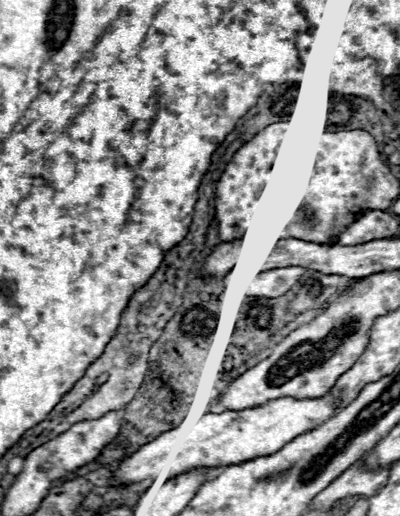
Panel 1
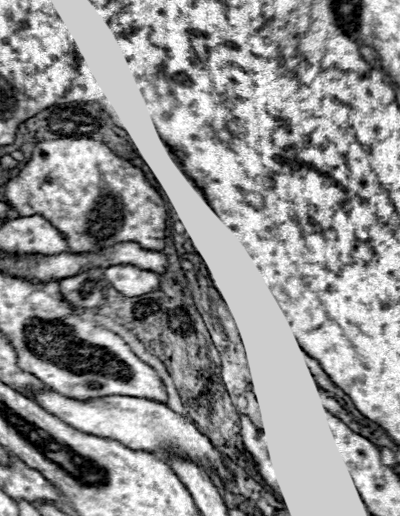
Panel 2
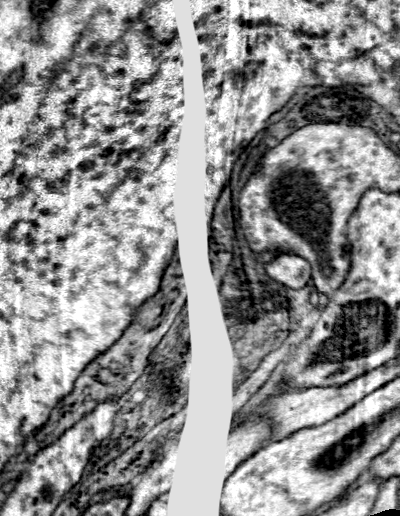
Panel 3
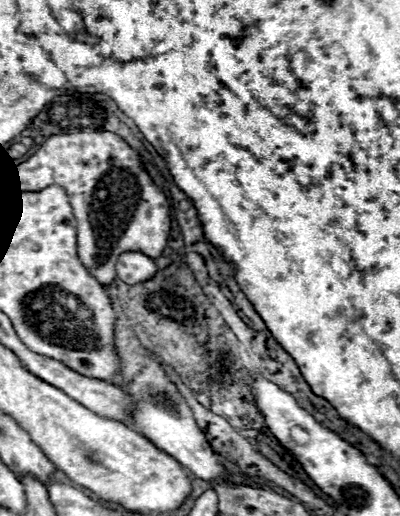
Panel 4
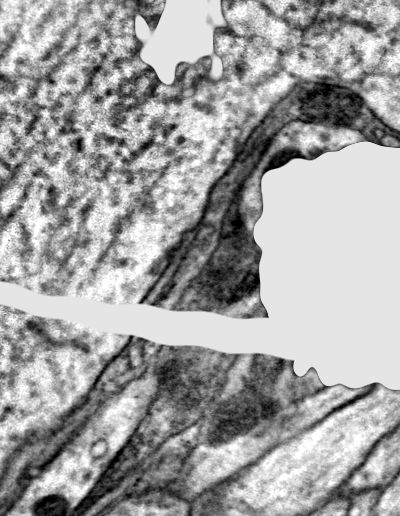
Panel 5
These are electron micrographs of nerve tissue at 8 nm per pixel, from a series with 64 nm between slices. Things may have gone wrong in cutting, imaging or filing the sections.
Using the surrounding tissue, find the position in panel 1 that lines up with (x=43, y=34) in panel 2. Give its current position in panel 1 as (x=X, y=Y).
(x=352, y=22)

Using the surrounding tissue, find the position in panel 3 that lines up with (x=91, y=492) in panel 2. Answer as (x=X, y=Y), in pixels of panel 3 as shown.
(x=325, y=480)

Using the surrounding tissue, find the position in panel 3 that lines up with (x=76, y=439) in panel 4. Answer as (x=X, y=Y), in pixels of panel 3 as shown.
(x=354, y=434)

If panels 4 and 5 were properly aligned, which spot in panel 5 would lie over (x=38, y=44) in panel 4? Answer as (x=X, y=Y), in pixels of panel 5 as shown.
(x=364, y=36)

